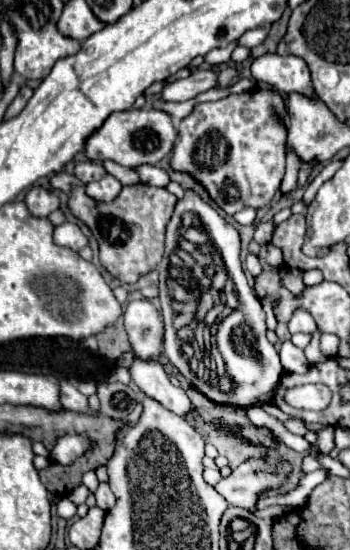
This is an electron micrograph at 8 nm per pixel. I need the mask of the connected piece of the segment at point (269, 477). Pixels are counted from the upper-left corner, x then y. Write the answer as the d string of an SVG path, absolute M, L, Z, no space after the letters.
M252 459L240 465L230 477L222 479L216 489L230 505L256 509L254 503L264 489L280 489L290 465L276 459Z

